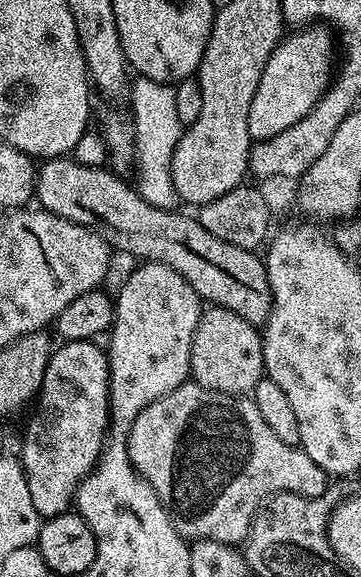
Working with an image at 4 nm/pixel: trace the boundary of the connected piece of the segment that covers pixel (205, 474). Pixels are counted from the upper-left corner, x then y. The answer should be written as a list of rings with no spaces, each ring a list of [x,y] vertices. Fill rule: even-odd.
[[[187,380],[179,388],[175,388],[170,394],[164,394],[159,400],[155,400],[147,408],[143,408],[143,412],[139,412],[127,439],[127,449],[131,464],[153,490],[174,529],[186,540],[222,542],[227,546],[237,546],[244,543],[249,534],[249,525],[253,522],[253,517],[257,515],[258,510],[270,496],[298,494],[300,498],[317,498],[326,493],[327,487],[325,485],[331,482],[330,475],[326,474],[323,468],[319,468],[319,464],[315,464],[315,460],[311,460],[311,456],[307,456],[300,446],[283,444],[283,440],[279,440],[279,436],[275,436],[275,432],[271,432],[271,428],[263,420],[263,416],[259,416],[259,408],[255,408],[252,397],[217,394],[214,390],[203,388],[192,380]]]

